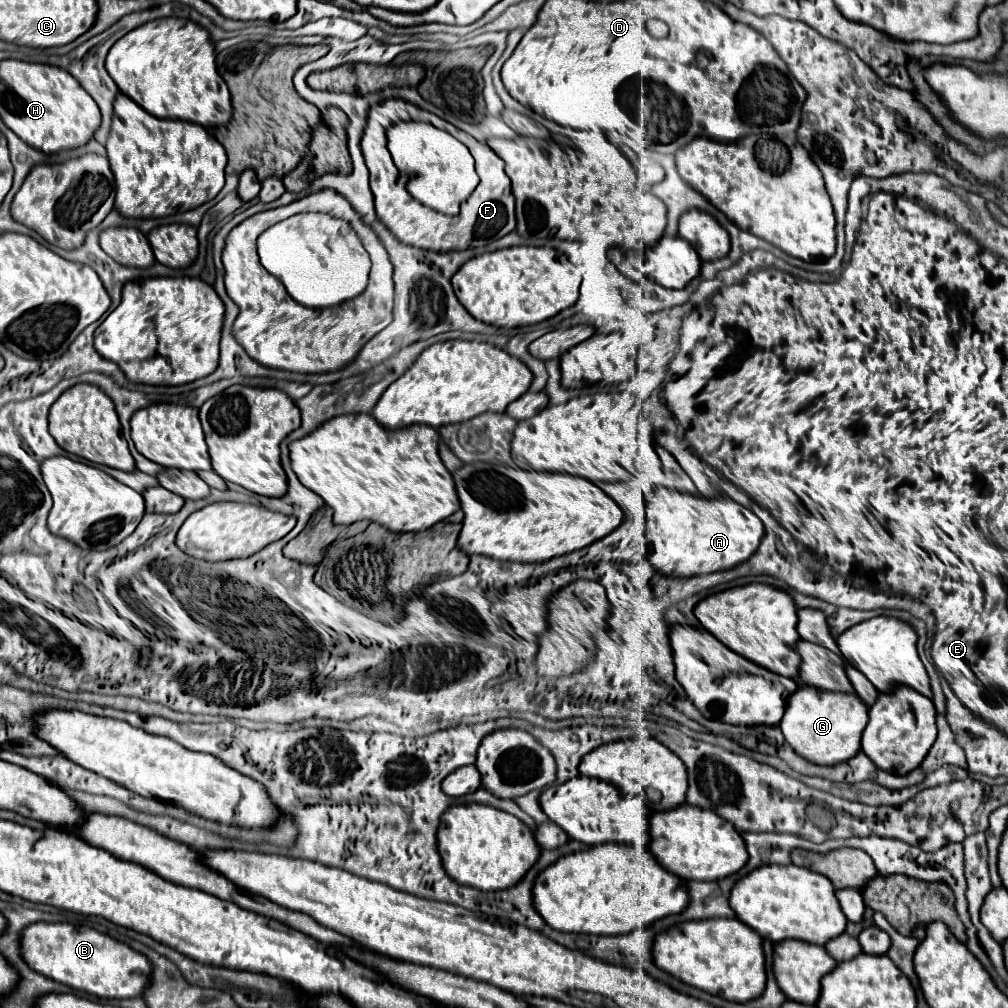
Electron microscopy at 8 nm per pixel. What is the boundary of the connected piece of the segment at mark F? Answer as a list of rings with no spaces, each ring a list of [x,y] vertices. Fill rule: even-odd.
[[[388,99],[376,107],[370,109],[368,115],[368,125],[362,135],[362,153],[366,159],[366,167],[370,171],[370,189],[374,193],[374,205],[376,205],[376,215],[378,219],[394,233],[398,241],[404,245],[444,253],[444,251],[462,251],[462,249],[474,249],[474,247],[484,247],[504,235],[508,235],[516,227],[516,217],[514,217],[514,195],[510,191],[510,179],[504,173],[504,161],[484,143],[476,141],[462,129],[454,127],[452,123],[436,117],[434,113],[428,113],[424,109],[418,109],[410,103],[404,103],[400,99]],[[398,121],[422,121],[422,123],[432,123],[438,129],[448,131],[454,135],[460,143],[464,143],[474,161],[476,161],[476,173],[480,177],[478,187],[474,193],[462,203],[462,211],[458,217],[446,217],[434,209],[424,207],[418,203],[408,191],[404,189],[404,179],[400,177],[400,171],[396,171],[396,165],[392,163],[392,155],[386,147],[386,129],[392,123]]]

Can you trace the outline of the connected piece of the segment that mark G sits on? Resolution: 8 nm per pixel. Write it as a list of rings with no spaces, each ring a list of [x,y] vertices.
[[[800,685],[788,699],[786,713],[780,721],[780,729],[790,747],[804,759],[816,765],[838,765],[852,759],[860,751],[860,739],[868,725],[868,707],[858,695],[842,695],[830,691],[818,691],[814,687]]]

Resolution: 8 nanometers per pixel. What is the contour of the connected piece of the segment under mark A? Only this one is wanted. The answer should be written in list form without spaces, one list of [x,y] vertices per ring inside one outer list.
[[[666,487],[644,495],[650,565],[666,577],[696,577],[732,569],[754,555],[764,537],[762,521],[730,497],[694,497]]]

